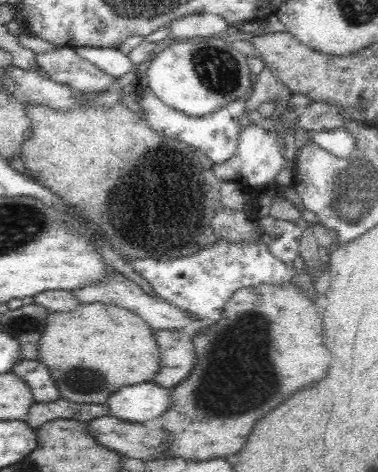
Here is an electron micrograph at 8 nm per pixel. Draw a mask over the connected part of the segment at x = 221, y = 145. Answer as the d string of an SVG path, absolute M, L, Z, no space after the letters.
M149 87L138 90L137 96L141 119L146 122L148 127L154 128L157 133L166 136L169 140L172 138L178 139L184 142L184 144L200 150L200 154L208 156L214 165L226 162L236 152L239 134L242 130L240 119L242 114L244 114L244 110L246 110L247 98L242 97L230 101L230 104L210 114L195 118L164 104Z

